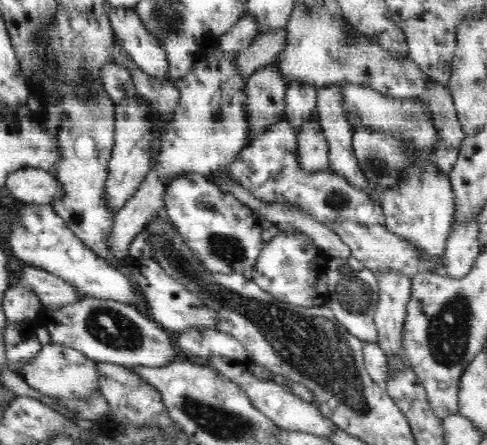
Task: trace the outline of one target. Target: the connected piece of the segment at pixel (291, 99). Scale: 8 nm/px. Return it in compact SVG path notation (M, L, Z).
M289 83L286 91L286 108L283 115L291 128L299 132L304 124L313 119L317 107L317 89L306 83Z

